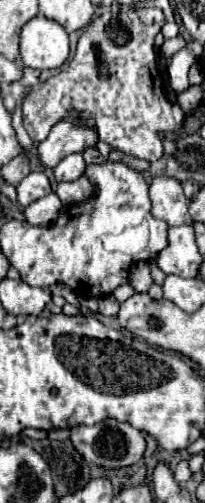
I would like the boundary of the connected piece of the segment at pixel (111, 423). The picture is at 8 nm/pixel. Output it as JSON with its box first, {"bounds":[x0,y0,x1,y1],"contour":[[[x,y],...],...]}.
{"bounds":[70,418,146,468],"contour":[[[106,418],[94,426],[76,426],[70,430],[70,440],[74,448],[84,456],[94,466],[104,466],[104,468],[122,468],[138,462],[146,450],[144,434],[136,428],[132,428],[126,422],[118,422],[114,418]]]}

